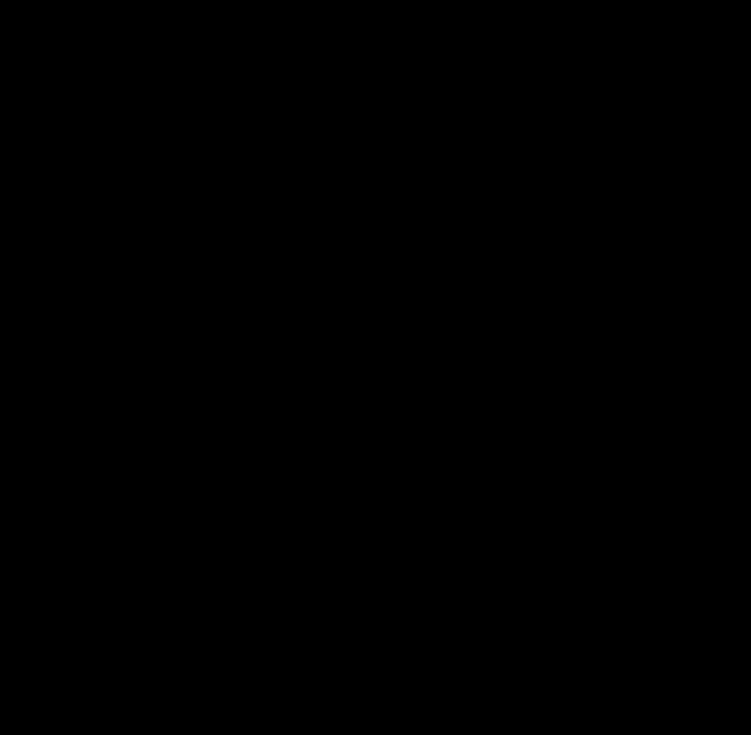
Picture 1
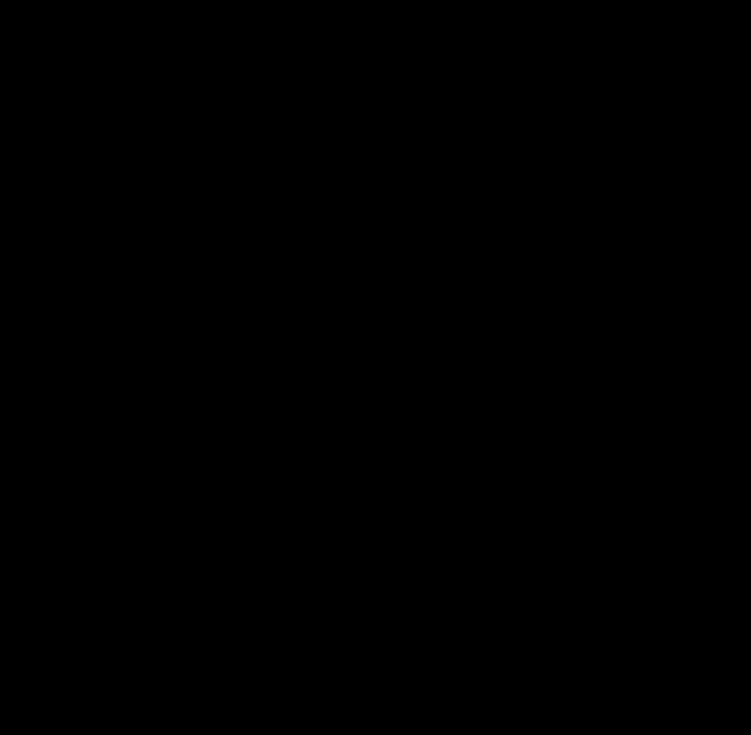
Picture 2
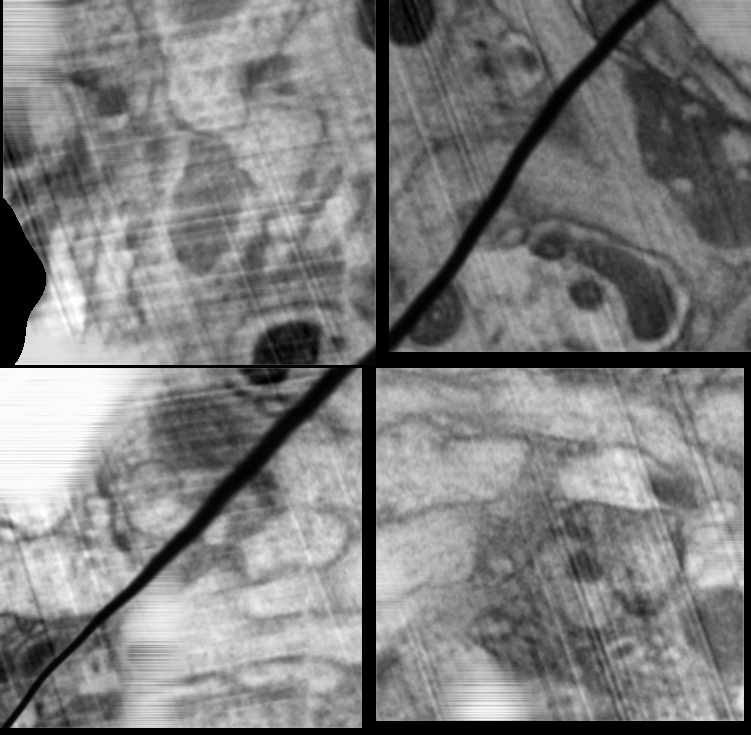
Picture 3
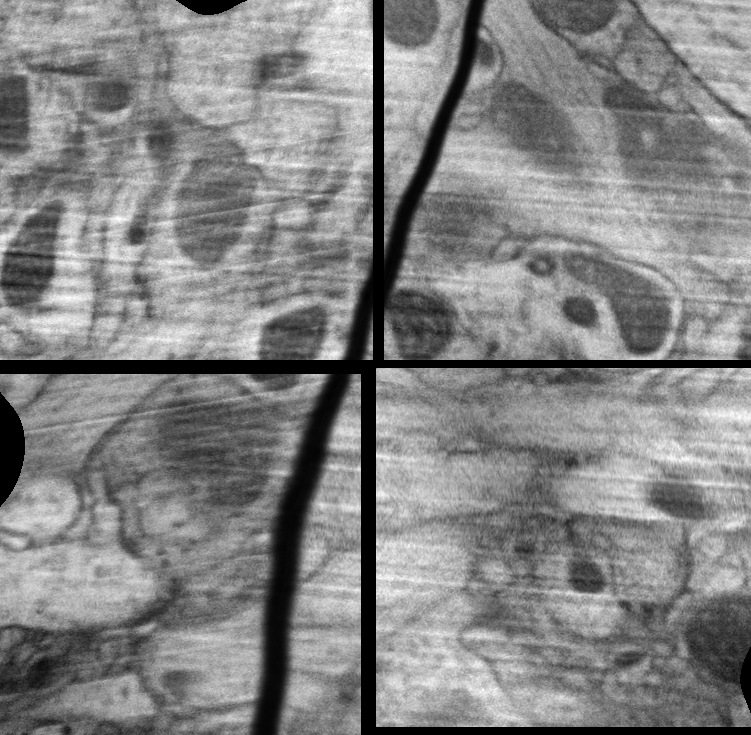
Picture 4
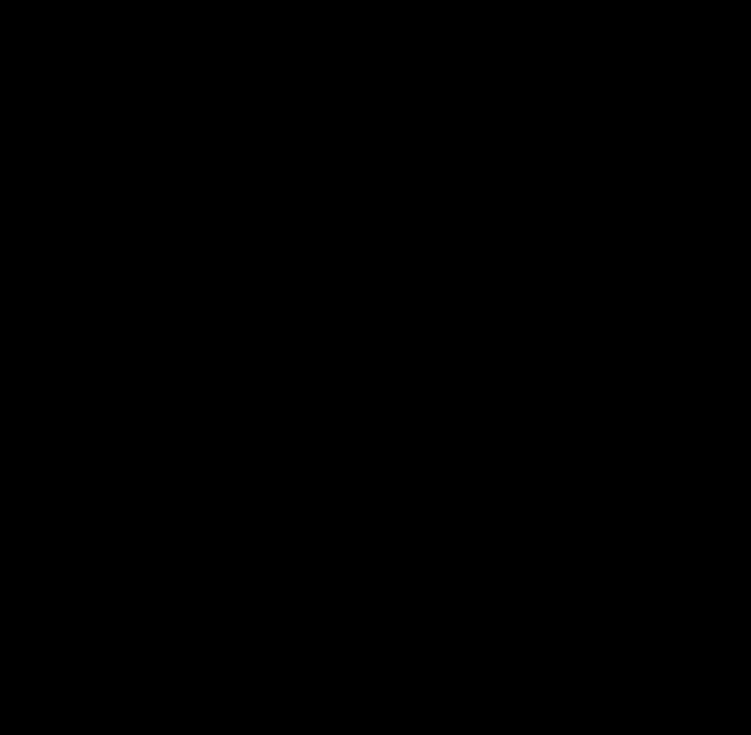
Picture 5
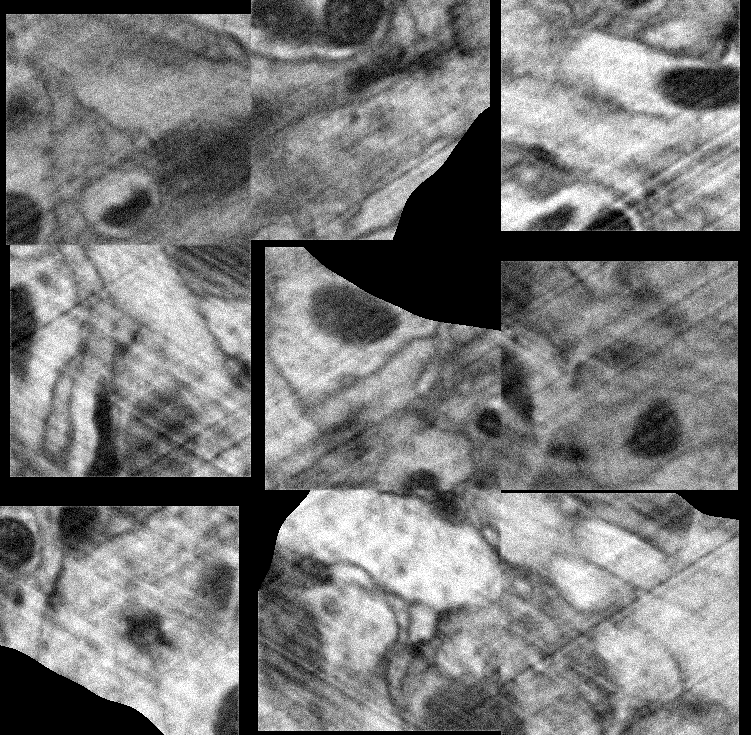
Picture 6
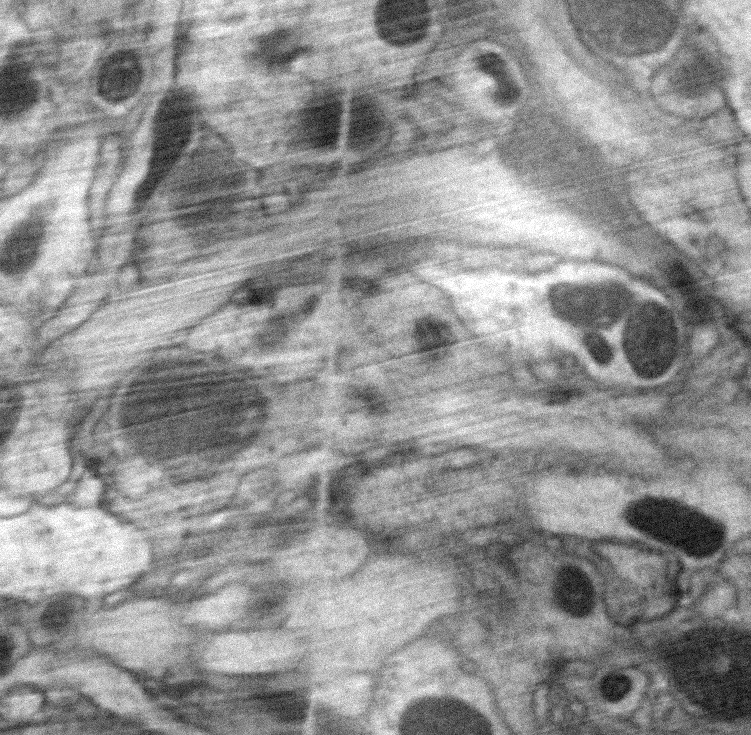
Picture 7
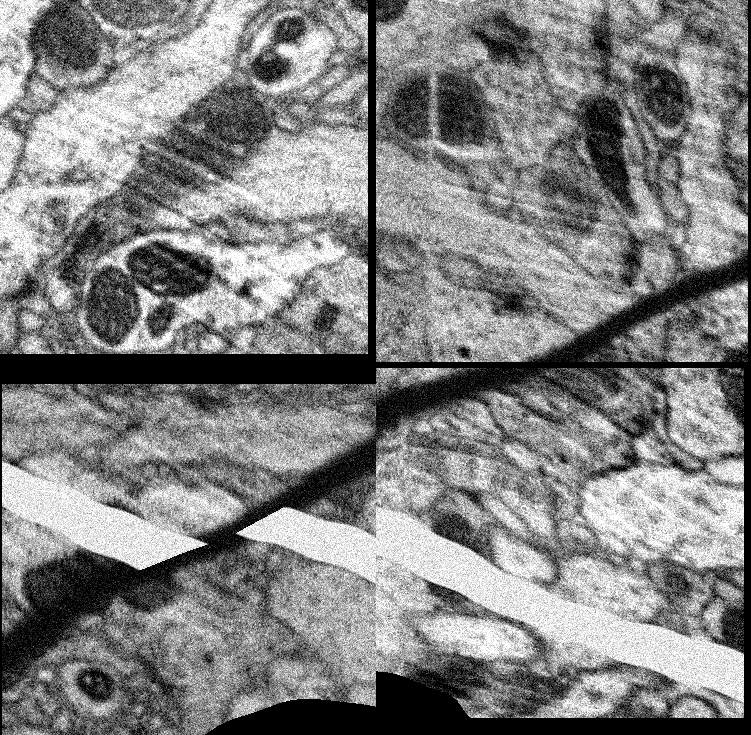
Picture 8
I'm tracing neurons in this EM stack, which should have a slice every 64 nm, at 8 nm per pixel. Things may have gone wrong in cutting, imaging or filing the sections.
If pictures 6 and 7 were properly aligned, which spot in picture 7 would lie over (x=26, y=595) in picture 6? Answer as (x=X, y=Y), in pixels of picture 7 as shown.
(x=153, y=36)

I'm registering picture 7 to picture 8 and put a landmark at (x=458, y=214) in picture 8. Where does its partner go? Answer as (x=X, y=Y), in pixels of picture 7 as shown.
(x=312, y=217)

